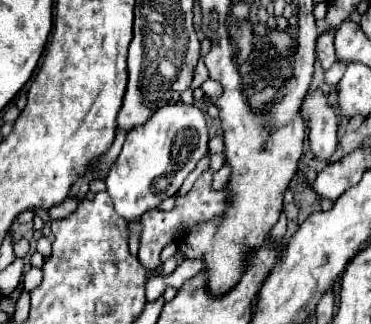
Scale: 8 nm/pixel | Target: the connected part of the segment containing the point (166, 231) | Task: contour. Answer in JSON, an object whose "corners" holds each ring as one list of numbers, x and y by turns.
{"corners":[[205,170,193,184,193,188,183,196,179,198,177,206,171,210,171,212,163,212,163,210,149,210,145,212,145,216,141,216,141,238,139,238,139,260,145,268,159,268,159,254,161,250,171,244,173,240,175,242,181,242,189,230,197,224,203,224,203,222,209,222,211,218,217,218,221,216,229,206,231,206,231,196,229,196,229,190,223,188,223,190,215,190,211,186,211,178,213,178,213,172,211,170]]}

